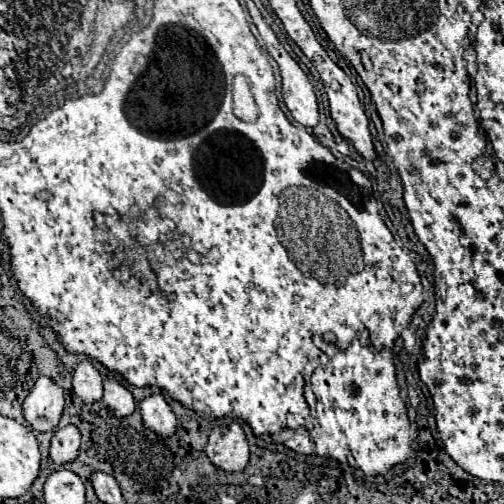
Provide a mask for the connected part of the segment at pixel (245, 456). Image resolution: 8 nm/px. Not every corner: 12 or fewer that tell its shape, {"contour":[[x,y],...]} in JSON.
{"contour":[[237,422],[215,428],[205,454],[219,470],[241,472],[249,446]]}

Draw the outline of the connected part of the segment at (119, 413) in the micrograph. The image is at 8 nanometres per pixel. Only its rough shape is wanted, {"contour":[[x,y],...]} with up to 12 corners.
{"contour":[[117,380],[105,382],[101,402],[117,418],[131,416],[135,400]]}

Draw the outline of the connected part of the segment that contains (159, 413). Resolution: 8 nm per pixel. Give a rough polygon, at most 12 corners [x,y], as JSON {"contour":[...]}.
{"contour":[[161,394],[141,404],[143,424],[159,436],[175,434],[175,414]]}

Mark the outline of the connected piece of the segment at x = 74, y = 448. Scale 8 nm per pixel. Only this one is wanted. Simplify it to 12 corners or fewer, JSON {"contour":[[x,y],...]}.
{"contour":[[75,426],[59,428],[49,446],[53,464],[75,460],[81,434]]}

